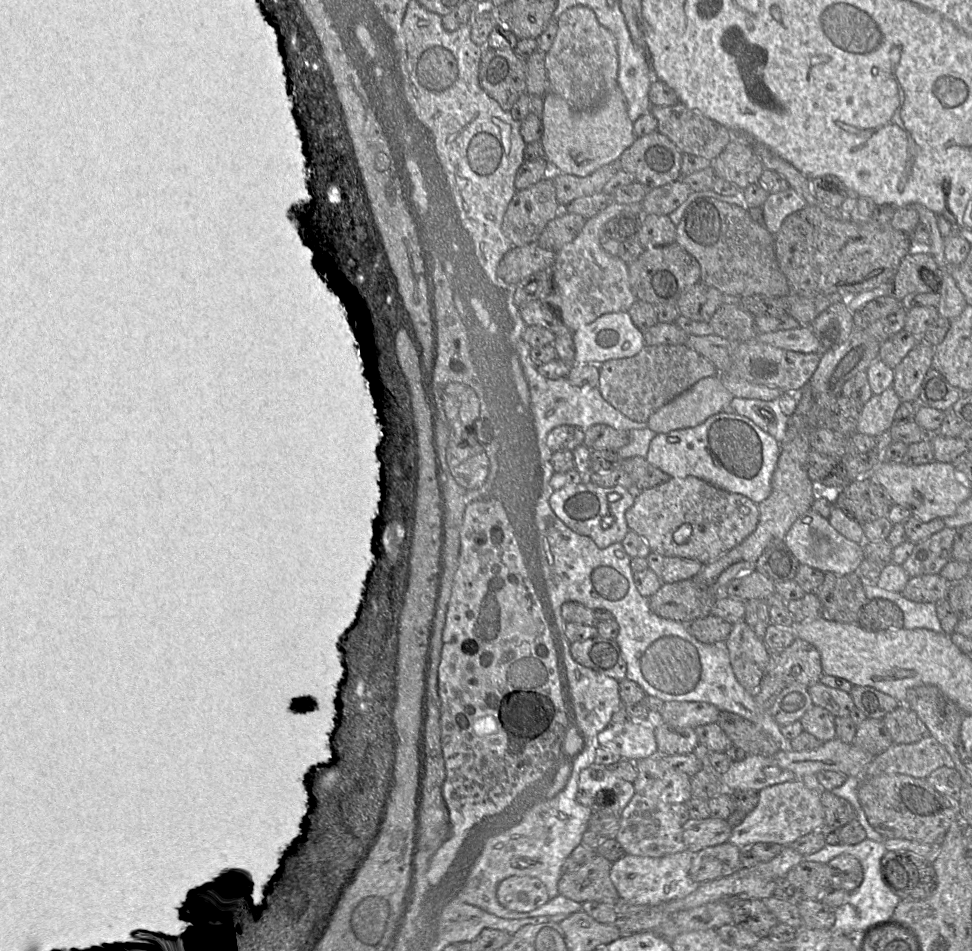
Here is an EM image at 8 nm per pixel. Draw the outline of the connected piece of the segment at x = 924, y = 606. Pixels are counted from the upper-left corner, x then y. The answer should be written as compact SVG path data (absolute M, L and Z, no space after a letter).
M867 583L865 592L868 599L885 598L897 604L903 613L903 628L943 632L936 612L936 603L914 602L901 592L882 589L876 583Z

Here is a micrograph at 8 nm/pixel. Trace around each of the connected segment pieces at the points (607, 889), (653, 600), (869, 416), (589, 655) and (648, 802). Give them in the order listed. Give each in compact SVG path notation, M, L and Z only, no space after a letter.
M596 854L574 872L562 874L558 882L559 894L580 904L588 901L615 906L621 901L610 879L612 863Z
M694 579L681 580L662 586L649 597L649 605L656 615L683 624L712 614L718 597L701 589Z
M893 387L881 394L873 394L863 405L857 432L876 437L889 431L895 423L895 413L901 402Z
M600 636L570 645L573 659L580 665L618 682L626 678L626 663L615 640Z
M635 793L620 814L619 830L615 836L625 854L662 857L685 850L682 825L671 805L655 798Z

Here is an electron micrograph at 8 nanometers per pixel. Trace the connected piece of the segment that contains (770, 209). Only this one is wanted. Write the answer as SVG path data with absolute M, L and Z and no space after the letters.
M791 187L784 191L769 194L761 206L765 228L775 235L786 217L803 209L806 205L806 200Z

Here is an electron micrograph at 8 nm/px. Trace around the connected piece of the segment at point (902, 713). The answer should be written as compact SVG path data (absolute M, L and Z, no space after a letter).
M900 704L882 720L894 744L916 743L928 735L925 724L905 704Z

